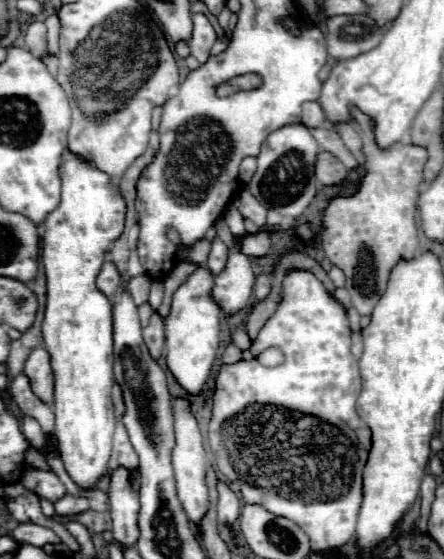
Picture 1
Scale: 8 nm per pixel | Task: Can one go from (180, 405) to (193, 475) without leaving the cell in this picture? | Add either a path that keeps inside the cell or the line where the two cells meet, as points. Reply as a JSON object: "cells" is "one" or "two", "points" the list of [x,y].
{"cells":"one","points":[[184,440]]}

